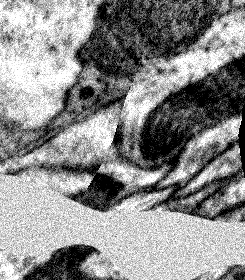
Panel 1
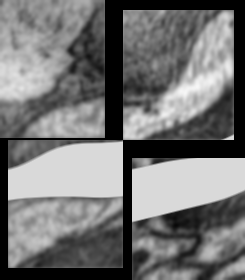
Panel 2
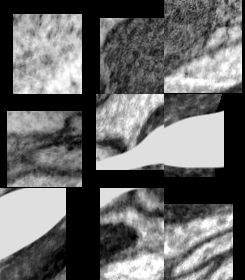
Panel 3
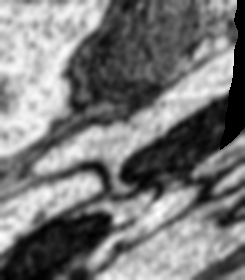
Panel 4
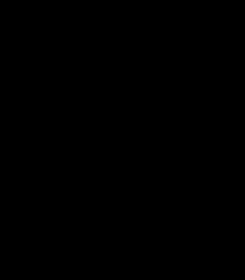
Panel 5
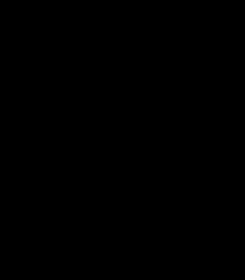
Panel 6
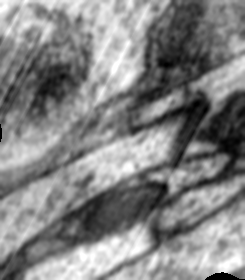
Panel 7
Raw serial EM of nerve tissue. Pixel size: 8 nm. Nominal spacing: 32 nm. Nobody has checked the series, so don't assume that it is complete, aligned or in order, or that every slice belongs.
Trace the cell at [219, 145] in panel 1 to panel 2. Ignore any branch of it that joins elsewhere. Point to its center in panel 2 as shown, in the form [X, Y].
[227, 243]

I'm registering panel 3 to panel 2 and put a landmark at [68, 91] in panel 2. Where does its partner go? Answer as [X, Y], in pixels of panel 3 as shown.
[74, 129]

